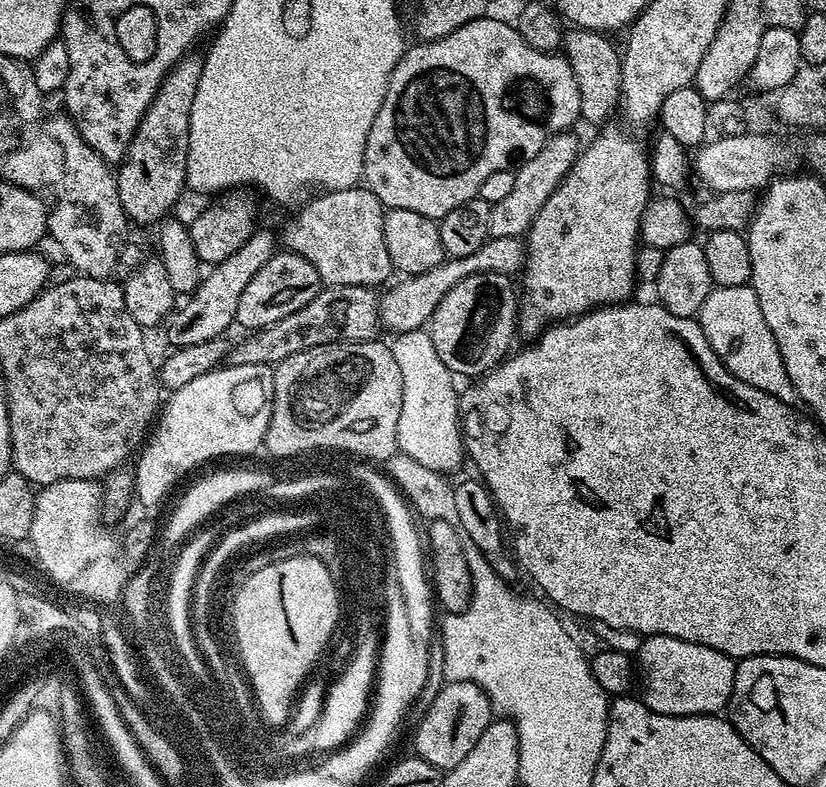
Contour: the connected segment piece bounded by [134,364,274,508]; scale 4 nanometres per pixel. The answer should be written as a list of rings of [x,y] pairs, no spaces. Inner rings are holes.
[[[228,364],[175,389],[169,400],[167,397],[162,418],[155,421],[154,431],[139,449],[140,461],[134,467],[135,499],[152,508],[163,502],[164,495],[191,468],[215,456],[240,456],[256,447],[259,449],[270,426],[274,402],[273,375],[273,369],[267,364]]]

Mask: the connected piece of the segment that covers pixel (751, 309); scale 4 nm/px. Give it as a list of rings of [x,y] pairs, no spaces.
[[[746,284],[713,287],[706,302],[702,302],[698,323],[706,334],[706,342],[710,342],[714,354],[718,354],[734,378],[778,398],[783,404],[792,404],[797,399],[794,386],[780,363],[778,342],[774,342],[774,334],[770,334],[770,326],[766,326],[766,318],[762,318],[752,287]]]

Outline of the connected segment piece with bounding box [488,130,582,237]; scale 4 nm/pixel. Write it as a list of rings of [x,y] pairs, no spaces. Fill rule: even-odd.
[[[575,131],[557,132],[548,139],[548,143],[534,154],[534,158],[525,160],[514,171],[514,187],[507,198],[492,205],[490,210],[489,236],[519,236],[523,237],[528,227],[534,222],[538,210],[546,206],[546,198],[554,194],[554,190],[562,182],[562,178],[574,166],[574,162],[582,151],[582,140],[575,136]]]

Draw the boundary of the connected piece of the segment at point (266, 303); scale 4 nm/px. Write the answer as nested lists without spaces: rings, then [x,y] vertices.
[[[291,250],[277,251],[275,256],[250,278],[246,290],[242,290],[242,298],[238,298],[238,310],[235,323],[241,324],[244,330],[269,328],[274,322],[286,318],[286,314],[294,314],[294,310],[302,310],[310,298],[320,292],[322,281],[318,270],[310,266],[310,262]]]

